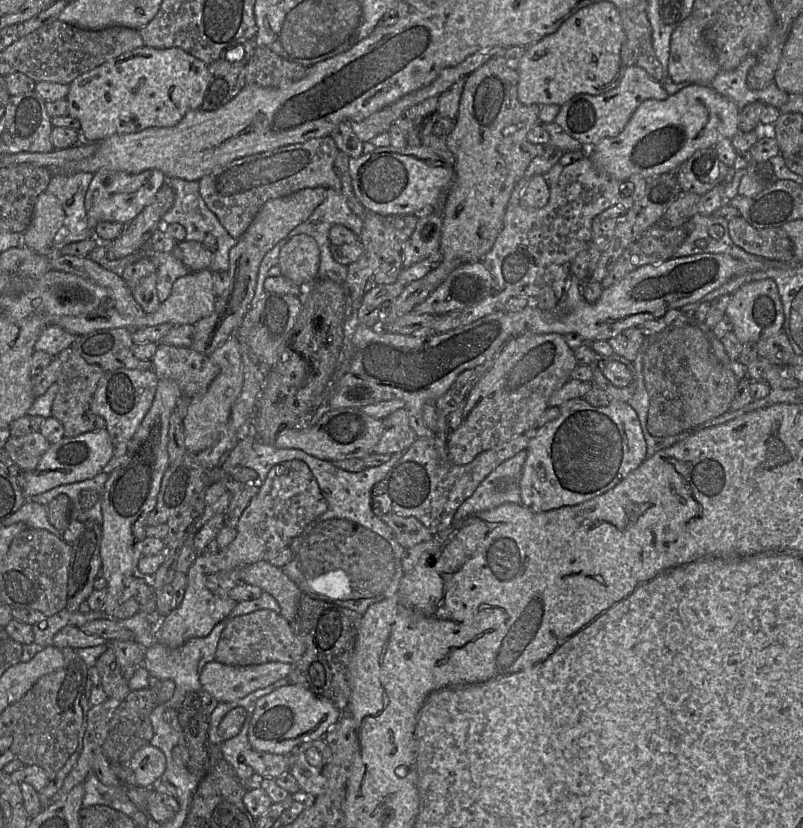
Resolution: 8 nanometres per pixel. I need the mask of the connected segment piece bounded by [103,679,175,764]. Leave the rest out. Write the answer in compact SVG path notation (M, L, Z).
M164 679L152 680L149 687L129 692L113 714L103 745L103 752L111 764L127 764L140 748L149 745L154 735L150 714L157 706L170 700L174 691L175 682Z

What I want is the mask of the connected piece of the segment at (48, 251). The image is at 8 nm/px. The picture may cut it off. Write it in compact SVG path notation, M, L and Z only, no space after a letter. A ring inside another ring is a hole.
M44 191L38 196L32 220L22 233L23 245L48 257L60 255L55 249L54 237L64 225L65 211L60 200Z

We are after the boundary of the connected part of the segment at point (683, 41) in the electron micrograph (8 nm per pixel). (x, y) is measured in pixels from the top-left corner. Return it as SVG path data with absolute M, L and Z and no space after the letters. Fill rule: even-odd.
M689 15L677 26L671 36L669 78L675 83L690 82L691 84L711 85L720 70L715 52L706 41L703 20L696 15Z

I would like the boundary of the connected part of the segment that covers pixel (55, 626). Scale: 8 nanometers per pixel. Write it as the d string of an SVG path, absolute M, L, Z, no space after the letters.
M63 609L41 623L32 625L34 642L42 647L52 645L54 635L68 625L81 627L84 624L108 617L104 611L90 611L87 613L69 612Z

